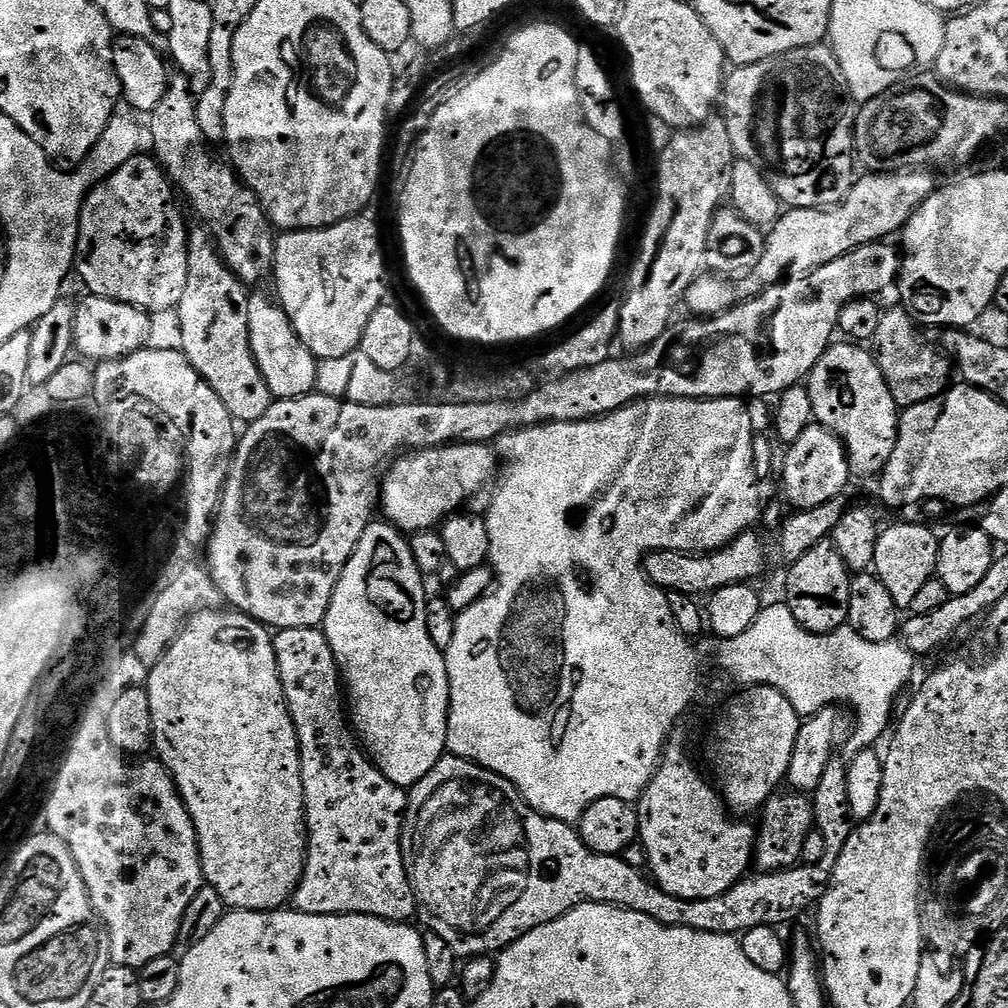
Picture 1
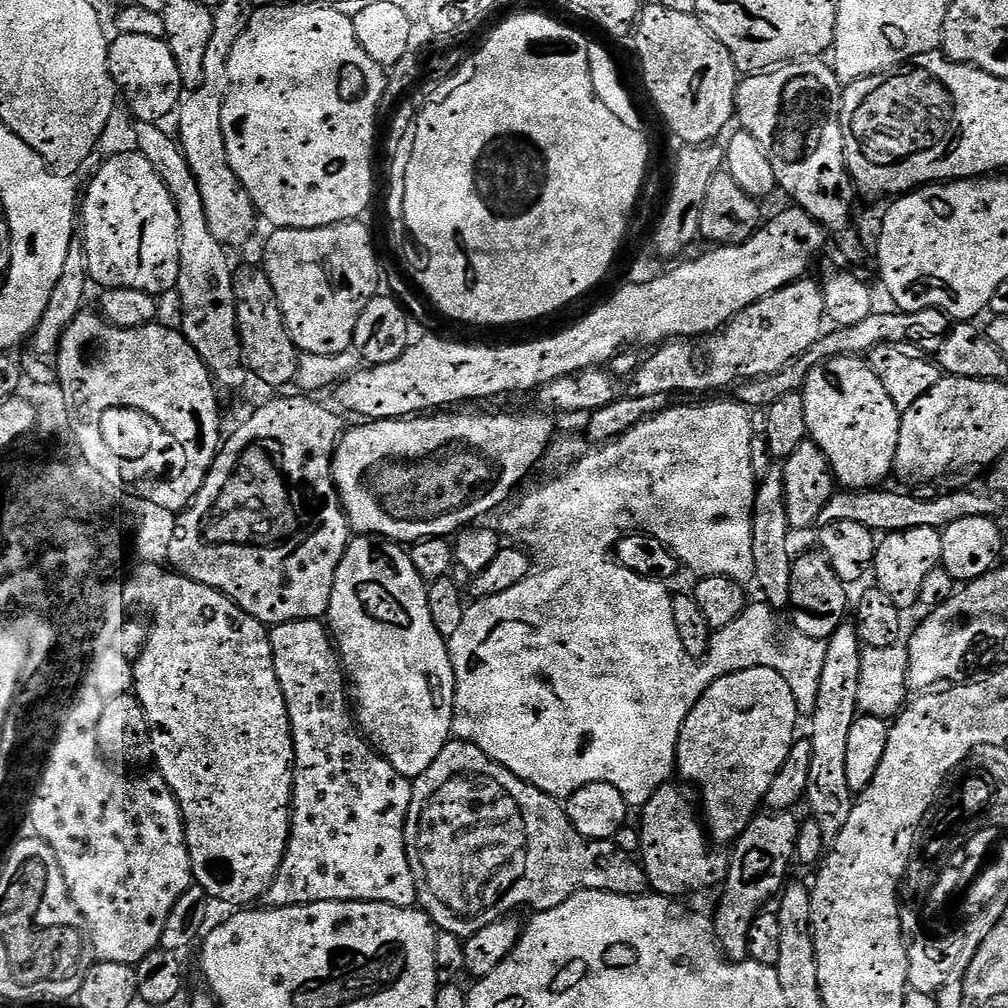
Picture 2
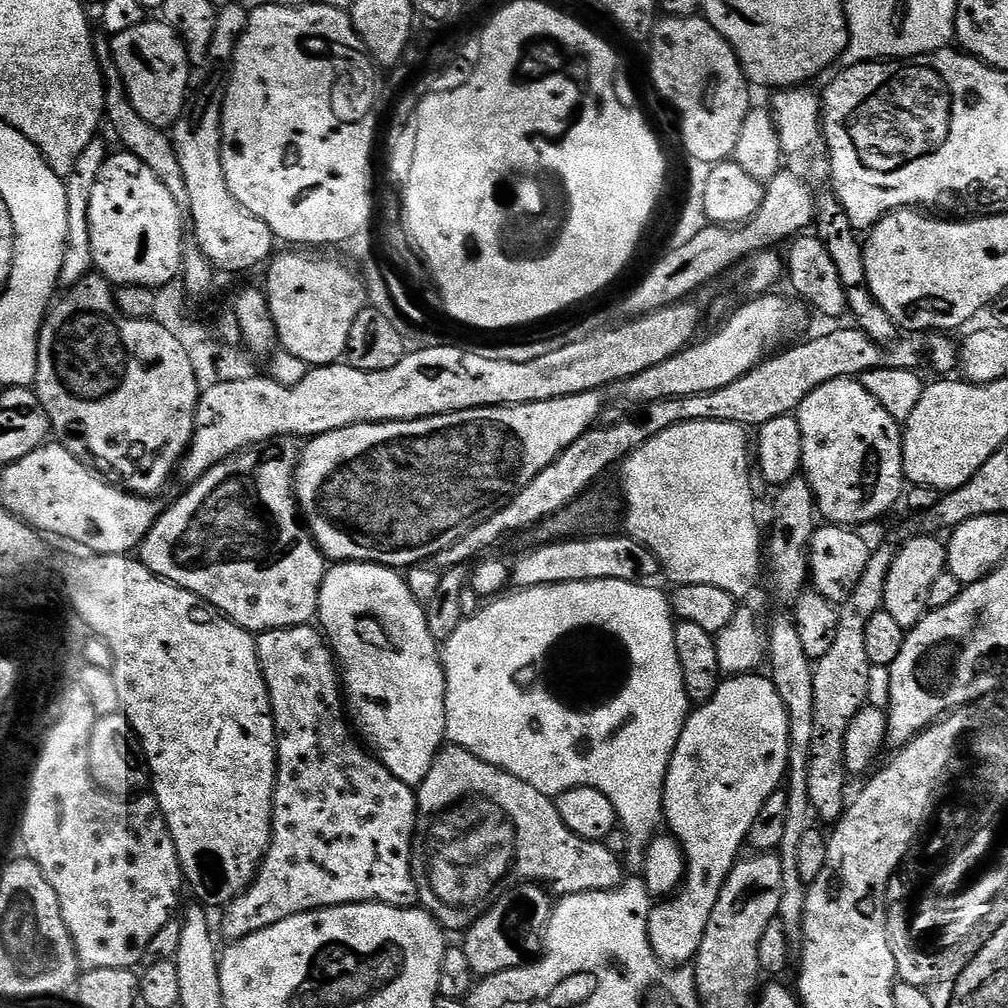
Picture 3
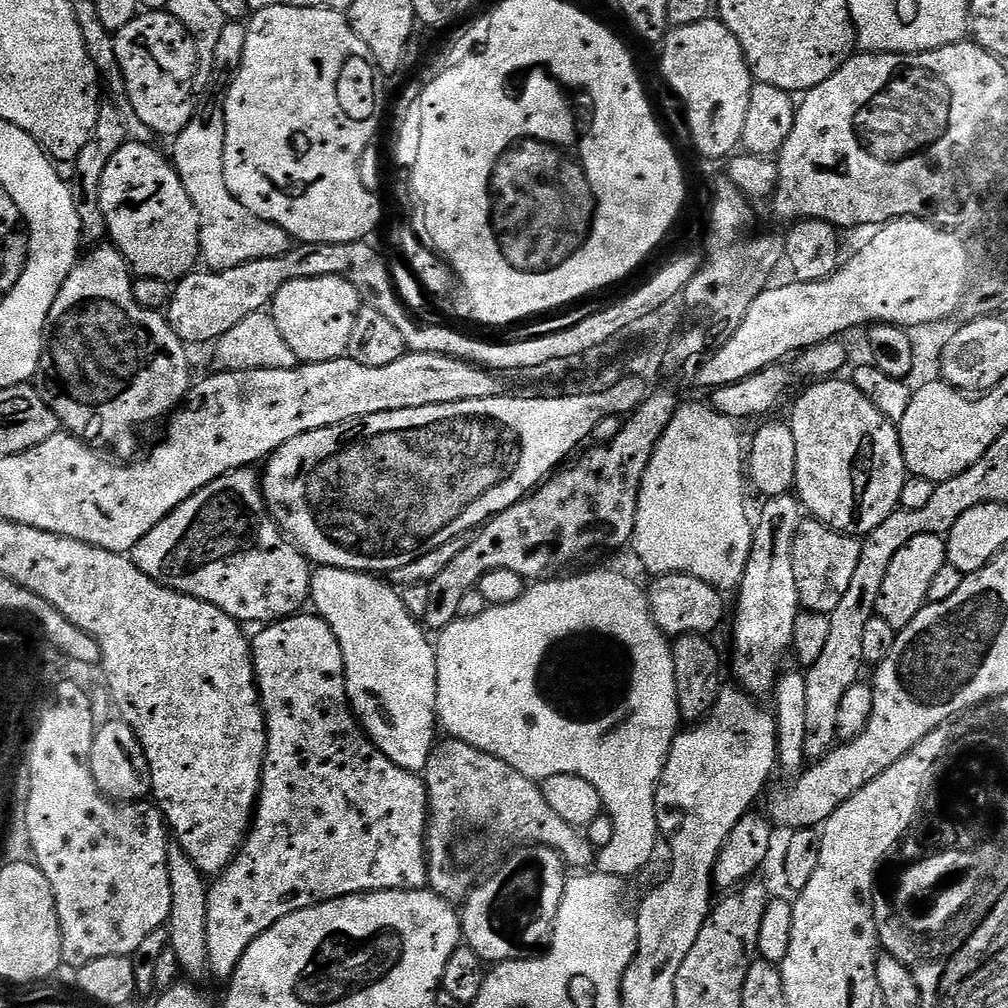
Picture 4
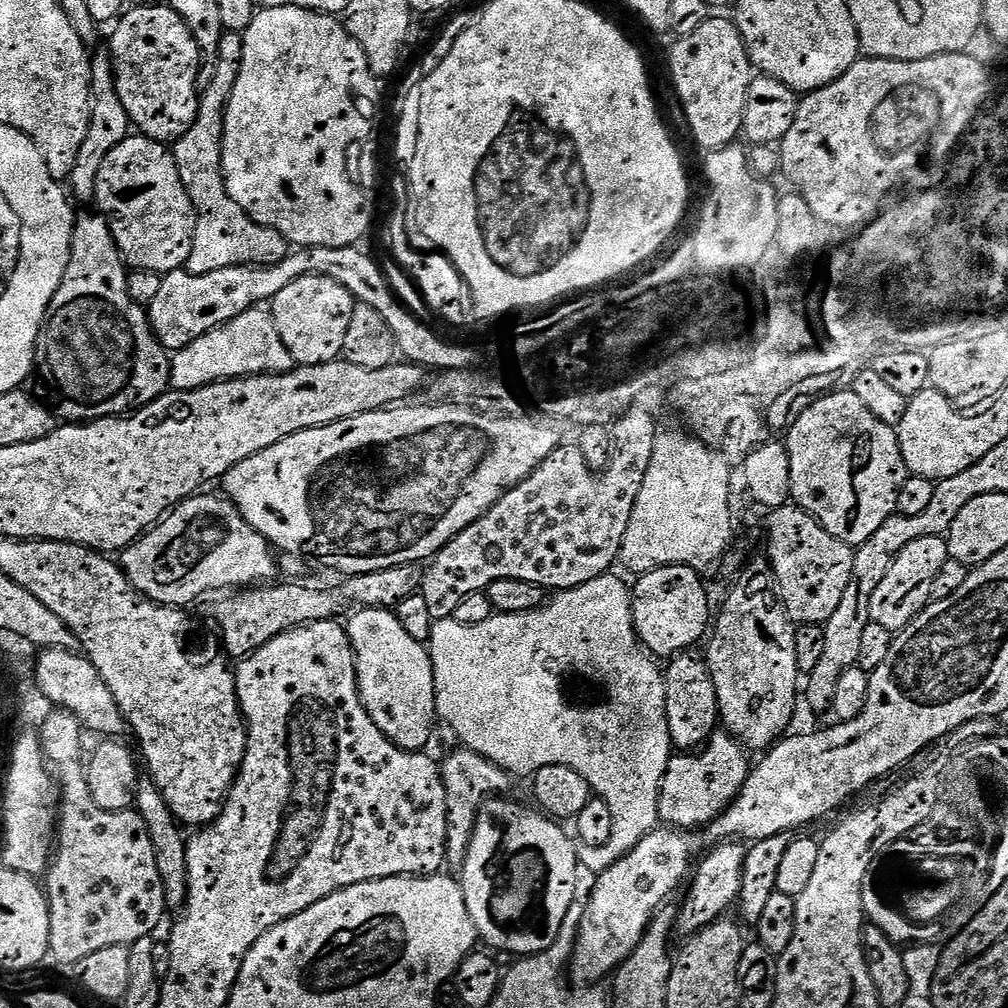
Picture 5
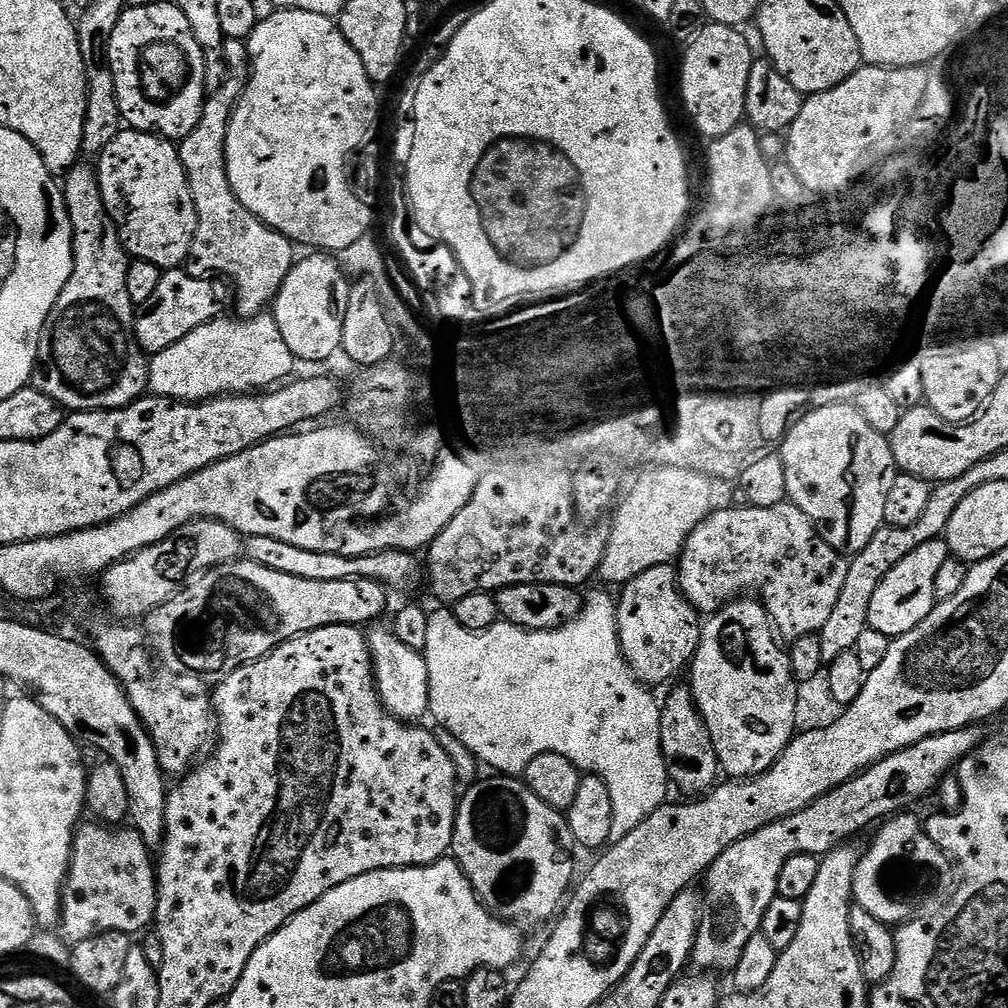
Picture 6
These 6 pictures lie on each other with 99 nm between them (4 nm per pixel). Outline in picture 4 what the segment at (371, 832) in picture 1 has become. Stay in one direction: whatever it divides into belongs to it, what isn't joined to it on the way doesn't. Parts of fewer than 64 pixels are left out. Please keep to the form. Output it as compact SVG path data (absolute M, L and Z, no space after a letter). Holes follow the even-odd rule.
M297 614L289 616L287 620L277 620L269 623L260 633L250 640L250 647L252 649L252 669L256 672L256 689L260 692L260 705L264 711L264 726L268 731L268 745L264 754L264 769L260 775L260 795L256 802L256 810L254 819L250 825L250 831L244 838L244 843L241 844L239 852L236 857L232 859L231 864L215 877L208 884L208 905L206 906L206 950L208 951L208 972L211 975L216 975L218 979L224 982L231 981L232 975L236 973L238 962L242 958L242 954L247 948L258 939L263 932L270 930L270 926L274 926L282 918L286 918L290 913L297 912L303 908L310 908L313 904L323 904L325 900L337 900L343 896L355 896L357 892L414 892L417 890L424 890L428 888L428 854L426 851L426 833L428 831L428 785L424 783L423 779L417 773L406 770L402 766L398 766L394 762L390 762L390 758L386 758L386 754L382 754L376 748L376 745L368 739L363 727L358 723L348 702L348 687L344 681L344 659L342 658L342 650L338 646L338 638L330 630L330 626L326 621L320 617L319 614L311 614L312 616L304 616L305 614Z

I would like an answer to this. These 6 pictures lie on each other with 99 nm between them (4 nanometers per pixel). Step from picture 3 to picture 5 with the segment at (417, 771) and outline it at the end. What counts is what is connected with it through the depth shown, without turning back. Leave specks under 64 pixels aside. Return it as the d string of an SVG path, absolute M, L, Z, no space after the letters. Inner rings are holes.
M387 608L353 611L347 617L346 627L356 655L360 700L370 718L374 718L374 726L378 726L390 742L408 752L427 749L428 739L432 736L432 723L438 720L436 679L429 649L410 638L402 622L398 622L395 611Z

